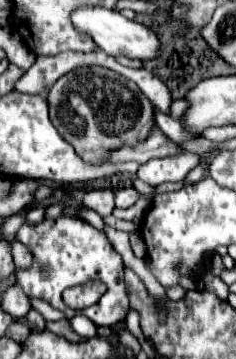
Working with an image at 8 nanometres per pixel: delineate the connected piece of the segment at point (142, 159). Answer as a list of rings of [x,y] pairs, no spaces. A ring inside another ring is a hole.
[[[157,129],[157,133],[153,131],[151,137],[147,137],[147,141],[139,141],[139,145],[125,145],[123,149],[111,153],[111,157],[107,157],[107,163],[147,163],[153,157],[169,157],[177,153],[181,153],[179,147]]]

